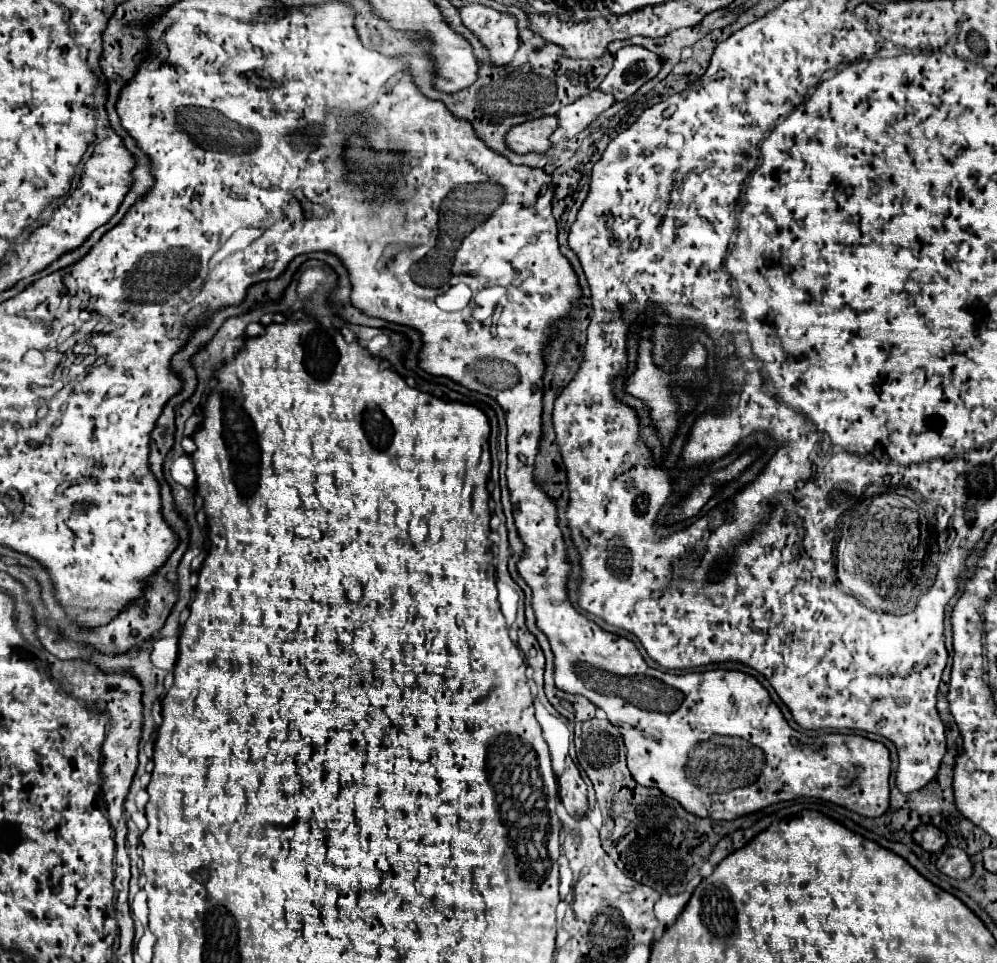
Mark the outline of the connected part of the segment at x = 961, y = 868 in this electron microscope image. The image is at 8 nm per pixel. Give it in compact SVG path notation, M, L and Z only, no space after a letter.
M948 847L936 859L936 867L952 879L968 879L972 875L972 863L964 849Z

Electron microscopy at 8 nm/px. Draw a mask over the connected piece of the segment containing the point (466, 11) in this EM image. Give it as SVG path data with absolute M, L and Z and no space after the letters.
M470 3L460 9L460 19L490 51L490 63L494 67L504 67L512 61L518 51L518 29L514 17Z

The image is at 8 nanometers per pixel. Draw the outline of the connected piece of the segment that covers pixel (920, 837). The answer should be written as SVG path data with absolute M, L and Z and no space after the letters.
M920 825L920 827L914 831L912 839L914 839L924 851L930 851L930 853L942 851L942 847L944 847L944 843L946 843L946 835L944 835L940 829L936 829L934 825Z

